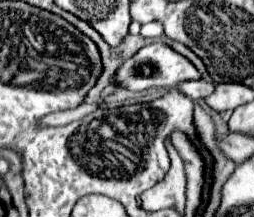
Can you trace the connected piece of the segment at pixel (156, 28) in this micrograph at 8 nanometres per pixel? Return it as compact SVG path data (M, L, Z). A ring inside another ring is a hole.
M153 21L153 23L145 23L141 27L141 35L143 37L151 37L151 39L157 39L163 35L163 25L159 21Z

